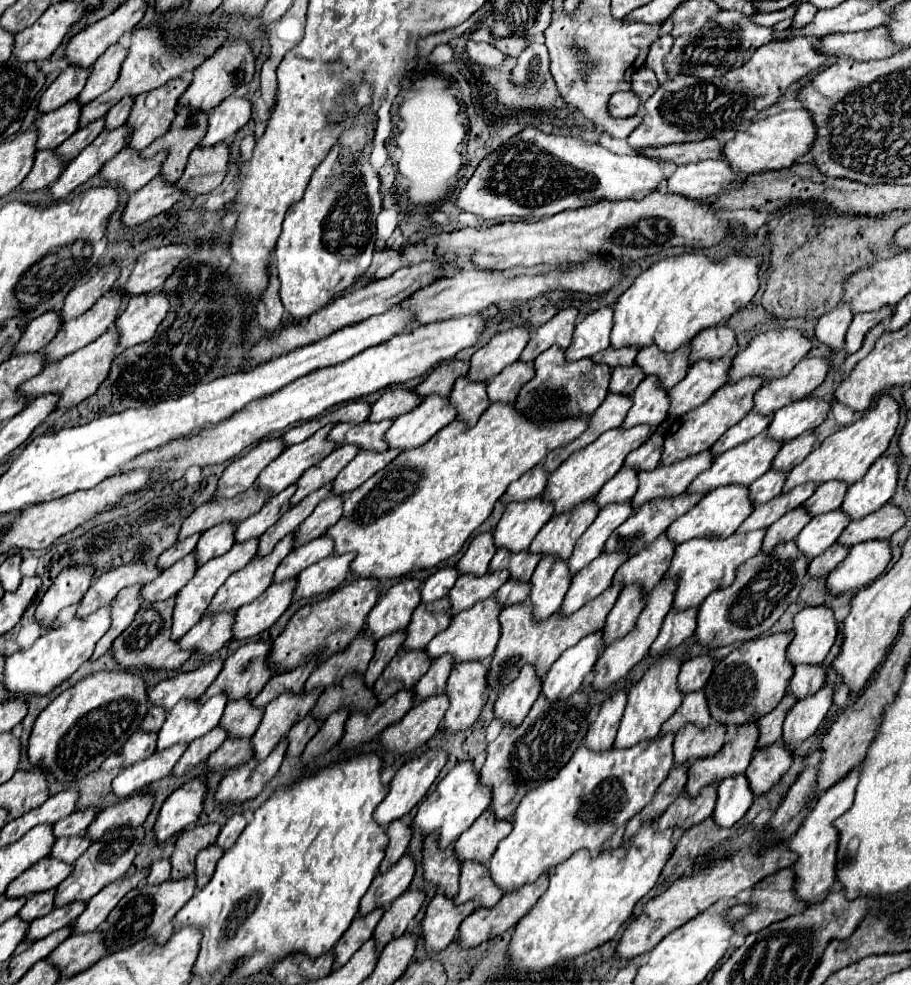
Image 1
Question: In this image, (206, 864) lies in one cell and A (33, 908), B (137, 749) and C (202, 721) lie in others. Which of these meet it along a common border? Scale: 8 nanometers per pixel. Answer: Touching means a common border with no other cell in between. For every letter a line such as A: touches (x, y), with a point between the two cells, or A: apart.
A: apart
B: apart
C: apart

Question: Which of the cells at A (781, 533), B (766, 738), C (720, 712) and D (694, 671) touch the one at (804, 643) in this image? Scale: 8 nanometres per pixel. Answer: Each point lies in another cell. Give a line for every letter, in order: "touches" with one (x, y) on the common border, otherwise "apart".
A: apart
B: apart
C: touches (787, 650)
D: apart

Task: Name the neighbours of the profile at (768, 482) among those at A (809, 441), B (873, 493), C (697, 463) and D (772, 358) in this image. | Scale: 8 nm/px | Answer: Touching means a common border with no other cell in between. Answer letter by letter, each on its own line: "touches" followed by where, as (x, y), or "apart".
A: touches (780, 469)
B: apart
C: apart
D: apart

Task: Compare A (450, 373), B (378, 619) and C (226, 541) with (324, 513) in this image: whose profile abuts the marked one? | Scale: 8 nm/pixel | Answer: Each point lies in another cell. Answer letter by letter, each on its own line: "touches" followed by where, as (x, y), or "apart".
A: apart
B: apart
C: apart

